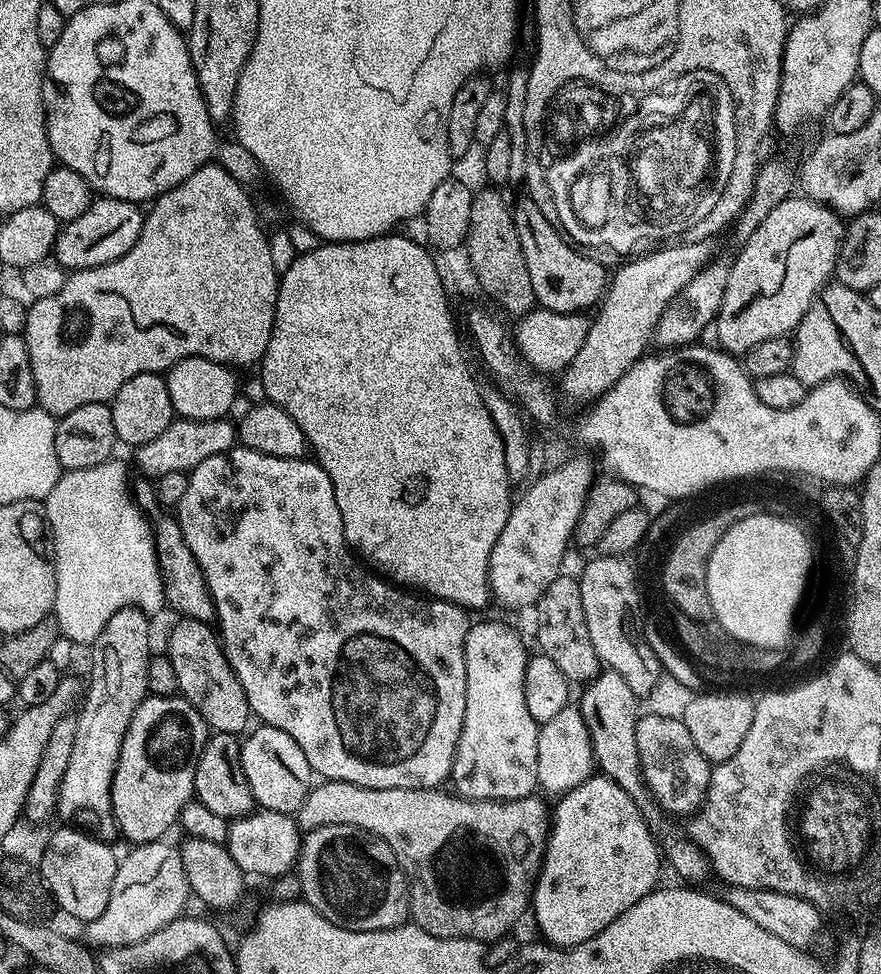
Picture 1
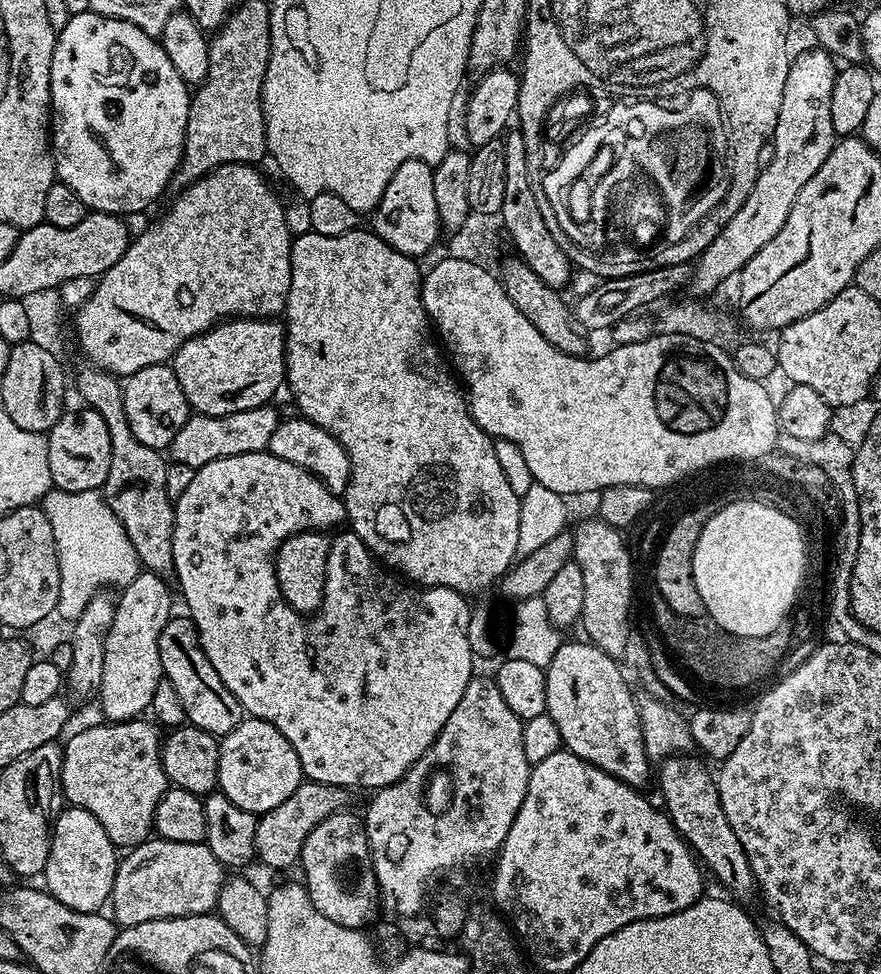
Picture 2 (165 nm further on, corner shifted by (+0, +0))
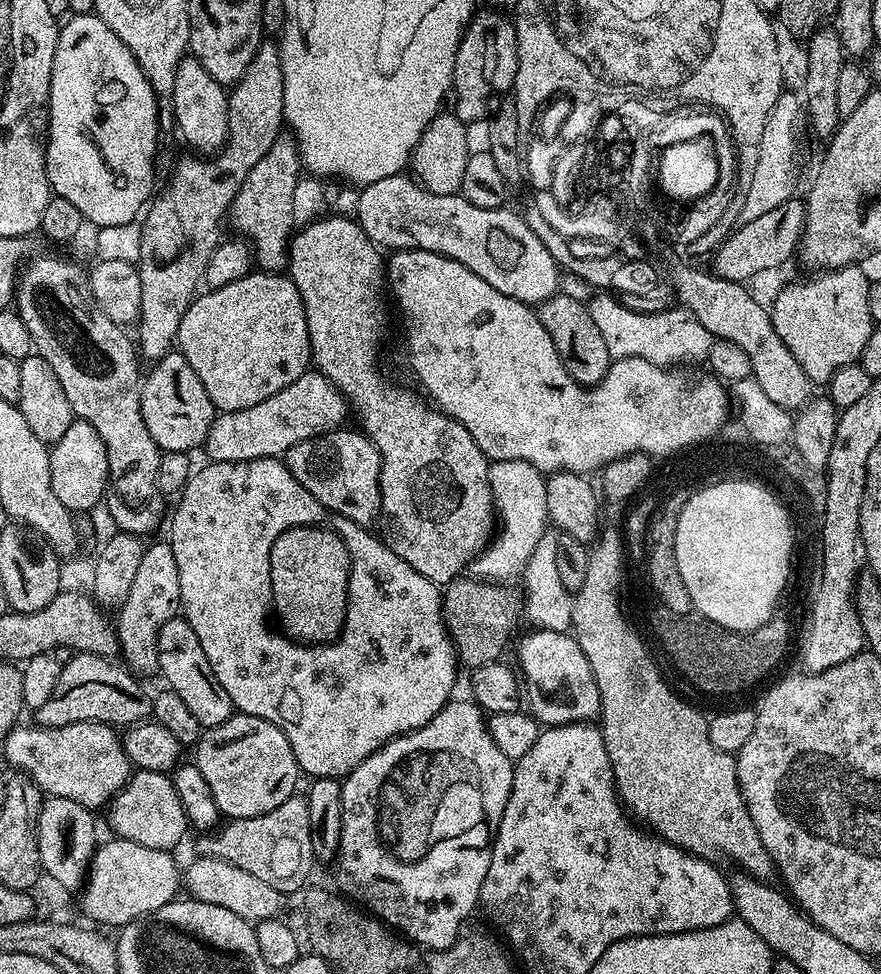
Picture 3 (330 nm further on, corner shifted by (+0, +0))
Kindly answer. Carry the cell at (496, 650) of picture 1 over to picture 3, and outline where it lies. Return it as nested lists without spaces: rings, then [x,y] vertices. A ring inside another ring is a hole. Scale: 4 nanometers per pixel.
[[[453,698],[445,704],[442,710],[438,710],[438,714],[434,714],[434,718],[430,718],[430,722],[426,722],[426,726],[422,726],[416,732],[408,732],[405,736],[395,736],[390,742],[386,742],[374,754],[370,754],[370,758],[366,758],[359,764],[354,771],[349,772],[343,777],[340,789],[342,790],[342,826],[340,827],[340,848],[336,852],[334,867],[336,867],[336,884],[345,897],[351,898],[357,905],[363,906],[372,916],[380,921],[383,921],[388,928],[395,930],[401,937],[407,938],[412,944],[419,946],[421,949],[428,948],[432,952],[440,952],[444,948],[449,948],[460,935],[465,927],[464,919],[471,914],[472,911],[477,911],[480,902],[480,891],[482,890],[482,882],[486,878],[486,870],[490,870],[490,858],[492,857],[492,840],[496,837],[496,827],[500,824],[502,818],[502,810],[506,810],[506,802],[510,798],[510,790],[512,789],[512,770],[514,762],[510,758],[506,758],[506,754],[502,754],[502,750],[498,750],[498,746],[494,742],[494,738],[490,738],[490,730],[488,729],[488,721],[483,708],[478,707],[471,699],[459,700]]]

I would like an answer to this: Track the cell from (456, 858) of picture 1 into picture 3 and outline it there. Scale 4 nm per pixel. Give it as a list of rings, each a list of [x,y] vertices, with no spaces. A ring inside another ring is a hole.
[[[293,794],[286,798],[286,802],[282,802],[282,806],[274,806],[274,810],[266,814],[241,820],[229,819],[211,834],[201,835],[204,837],[200,840],[198,852],[200,856],[213,856],[222,862],[231,862],[238,866],[238,870],[246,870],[249,874],[254,874],[254,878],[266,882],[266,886],[274,886],[274,890],[296,894],[310,880],[304,873],[307,835],[308,801],[303,795]]]

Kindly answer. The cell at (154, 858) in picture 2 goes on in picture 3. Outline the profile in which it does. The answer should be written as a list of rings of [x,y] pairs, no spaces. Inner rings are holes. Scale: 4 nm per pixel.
[[[200,856],[196,858],[182,876],[182,884],[187,895],[193,900],[210,902],[210,906],[222,906],[225,910],[231,910],[238,914],[238,918],[249,922],[271,920],[281,915],[284,908],[285,893],[274,890],[274,886],[266,886],[249,874],[246,870],[238,870],[231,862],[222,862],[213,856]]]

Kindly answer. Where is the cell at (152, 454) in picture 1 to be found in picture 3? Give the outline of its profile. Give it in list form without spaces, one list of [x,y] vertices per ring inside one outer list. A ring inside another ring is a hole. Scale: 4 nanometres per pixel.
[[[309,370],[302,374],[286,390],[278,390],[266,402],[258,406],[246,406],[246,410],[222,412],[213,420],[202,445],[202,452],[212,462],[246,462],[258,458],[283,457],[290,446],[306,442],[306,438],[334,432],[350,416],[347,399],[320,372]]]

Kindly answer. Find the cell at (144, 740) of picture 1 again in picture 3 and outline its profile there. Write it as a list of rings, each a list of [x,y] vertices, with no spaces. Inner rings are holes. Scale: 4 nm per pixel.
[[[91,720],[53,728],[31,727],[13,728],[2,741],[2,748],[12,770],[30,777],[45,797],[70,798],[83,808],[103,809],[134,771],[121,733],[113,725]]]

